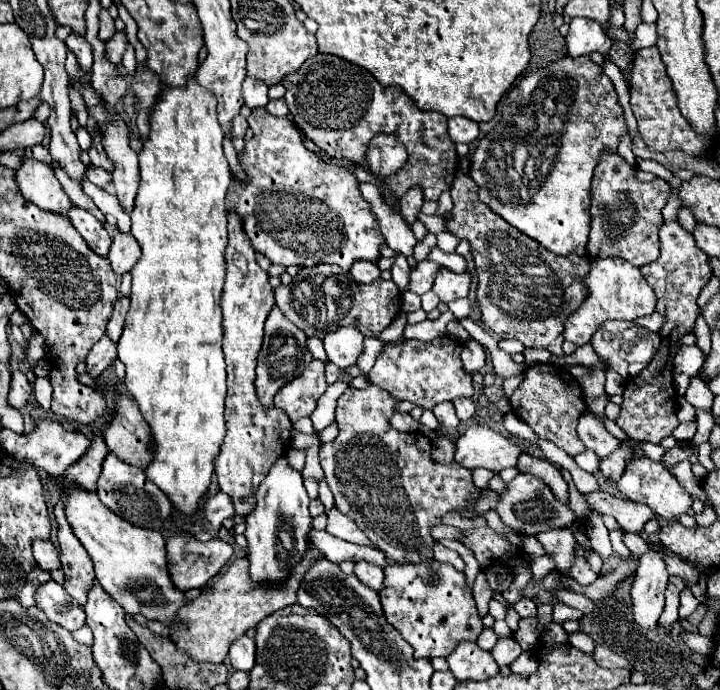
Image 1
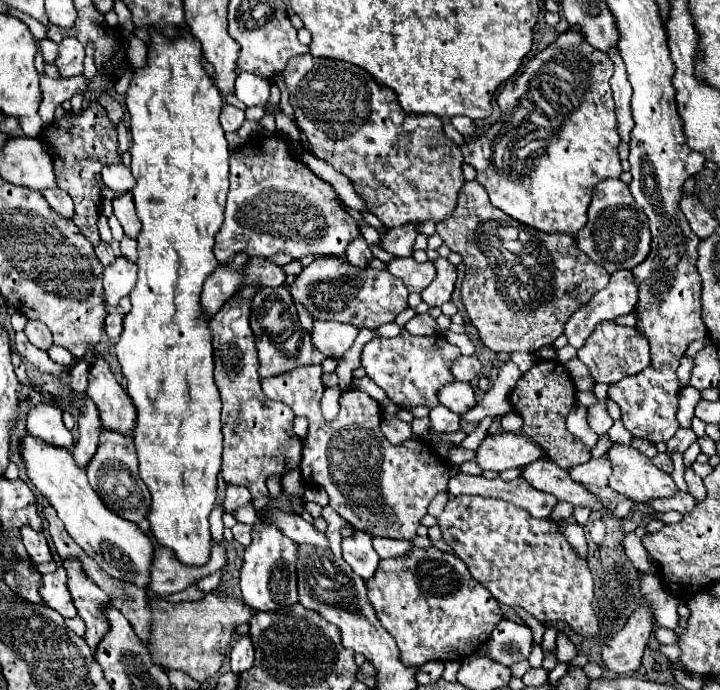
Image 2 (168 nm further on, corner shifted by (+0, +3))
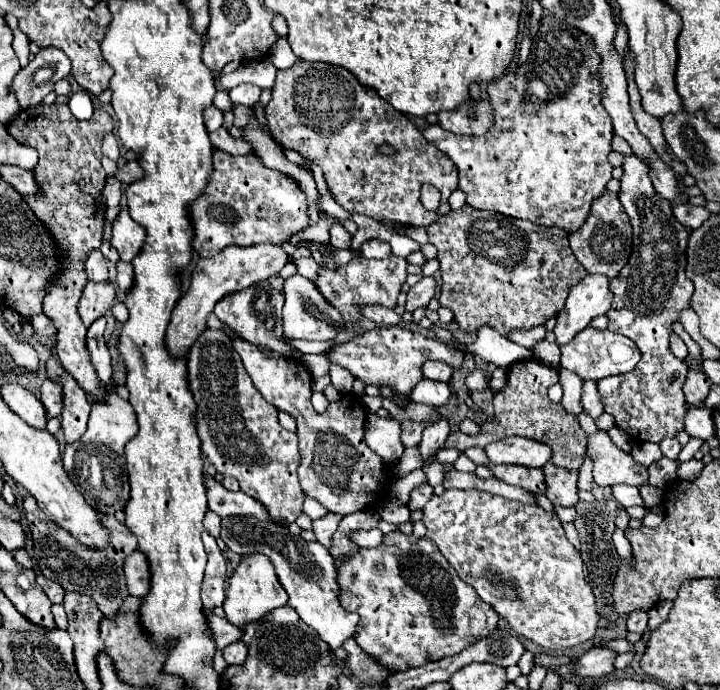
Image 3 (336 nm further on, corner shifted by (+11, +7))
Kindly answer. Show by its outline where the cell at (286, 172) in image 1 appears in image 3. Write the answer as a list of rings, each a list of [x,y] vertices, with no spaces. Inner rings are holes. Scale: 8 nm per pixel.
[[[221,150],[213,154],[213,174],[203,190],[203,194],[189,204],[189,218],[193,224],[193,248],[201,258],[211,258],[219,254],[225,246],[253,246],[253,244],[283,244],[291,234],[297,234],[307,228],[307,200],[299,186],[285,174],[269,170],[255,156],[231,156]]]

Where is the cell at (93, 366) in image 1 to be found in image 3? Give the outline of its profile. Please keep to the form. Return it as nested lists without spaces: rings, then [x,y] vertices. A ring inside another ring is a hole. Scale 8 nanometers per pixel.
[[[45,380],[43,386],[39,388],[41,392],[41,404],[45,406],[47,410],[47,418],[57,418],[61,414],[61,408],[63,408],[63,402],[61,402],[61,386],[57,382],[49,382]]]

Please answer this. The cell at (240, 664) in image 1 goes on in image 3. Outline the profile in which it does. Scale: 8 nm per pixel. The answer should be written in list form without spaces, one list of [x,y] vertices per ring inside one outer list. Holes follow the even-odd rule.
[[[233,642],[223,648],[223,658],[229,666],[243,664],[247,660],[247,646],[243,642]]]

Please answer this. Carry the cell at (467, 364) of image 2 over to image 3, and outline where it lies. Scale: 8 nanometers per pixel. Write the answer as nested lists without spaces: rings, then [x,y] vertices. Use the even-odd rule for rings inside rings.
[[[425,362],[425,366],[421,368],[423,376],[429,380],[439,380],[439,382],[449,382],[453,368],[443,364],[443,362]]]

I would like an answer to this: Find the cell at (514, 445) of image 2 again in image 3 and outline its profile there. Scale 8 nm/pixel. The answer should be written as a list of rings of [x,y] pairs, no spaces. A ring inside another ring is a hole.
[[[519,436],[493,442],[485,448],[485,452],[493,464],[519,464],[529,468],[543,468],[553,454],[547,444]]]

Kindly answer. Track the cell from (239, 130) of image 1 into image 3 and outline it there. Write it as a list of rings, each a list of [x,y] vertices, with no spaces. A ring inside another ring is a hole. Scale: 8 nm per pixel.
[[[209,106],[205,112],[203,112],[203,120],[205,120],[205,128],[207,132],[215,132],[223,126],[223,112],[217,110],[215,106]]]

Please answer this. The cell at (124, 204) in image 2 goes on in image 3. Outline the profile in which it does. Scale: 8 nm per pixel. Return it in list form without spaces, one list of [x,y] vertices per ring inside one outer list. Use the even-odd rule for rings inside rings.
[[[123,206],[119,218],[113,222],[113,238],[111,244],[117,248],[123,262],[131,262],[145,242],[145,228],[141,228],[131,216],[129,210]]]

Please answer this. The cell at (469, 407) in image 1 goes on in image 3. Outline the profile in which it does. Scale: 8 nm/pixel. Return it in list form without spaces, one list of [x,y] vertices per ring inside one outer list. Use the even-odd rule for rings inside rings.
[[[421,380],[411,392],[413,402],[421,402],[429,406],[443,406],[449,402],[449,398],[451,398],[449,384],[435,380]]]

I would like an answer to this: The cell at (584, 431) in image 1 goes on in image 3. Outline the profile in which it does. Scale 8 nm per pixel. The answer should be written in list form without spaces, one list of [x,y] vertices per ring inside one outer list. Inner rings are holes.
[[[587,380],[583,384],[583,410],[591,416],[591,418],[597,418],[599,414],[603,414],[603,402],[601,402],[601,396],[597,392],[597,382],[593,380]]]

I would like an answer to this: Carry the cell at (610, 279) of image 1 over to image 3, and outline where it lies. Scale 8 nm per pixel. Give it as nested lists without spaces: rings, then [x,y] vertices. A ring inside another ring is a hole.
[[[589,274],[569,292],[565,308],[557,314],[557,324],[553,328],[555,342],[559,346],[573,340],[577,332],[589,326],[595,316],[607,314],[613,302],[609,290],[609,278],[601,274]]]

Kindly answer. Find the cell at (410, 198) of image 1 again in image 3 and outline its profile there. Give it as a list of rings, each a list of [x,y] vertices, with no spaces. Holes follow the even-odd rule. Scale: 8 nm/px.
[[[367,240],[359,248],[359,254],[363,258],[385,258],[391,254],[391,246],[387,242],[381,242],[381,240]]]

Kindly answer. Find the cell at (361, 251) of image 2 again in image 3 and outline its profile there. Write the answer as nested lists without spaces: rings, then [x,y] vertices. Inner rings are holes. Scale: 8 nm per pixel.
[[[333,224],[329,228],[329,242],[335,246],[335,248],[349,248],[351,244],[351,234],[341,226],[341,224]]]

